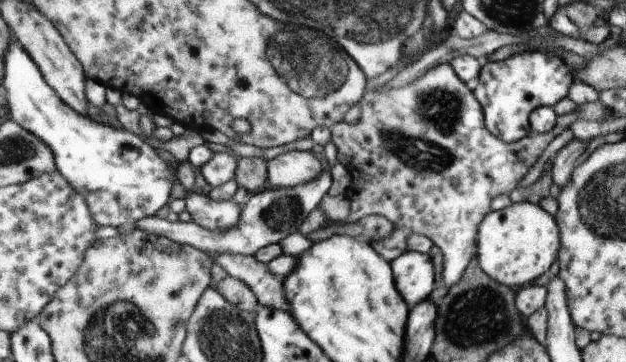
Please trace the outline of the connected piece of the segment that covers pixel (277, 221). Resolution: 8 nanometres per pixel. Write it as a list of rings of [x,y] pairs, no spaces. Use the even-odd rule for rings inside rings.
[[[322,169],[316,179],[308,183],[295,185],[287,188],[272,188],[265,186],[251,194],[250,199],[242,204],[242,211],[238,215],[238,223],[230,227],[228,231],[206,231],[196,223],[190,222],[170,222],[162,214],[144,217],[136,221],[138,230],[154,235],[169,237],[172,241],[186,243],[190,247],[197,247],[209,258],[218,253],[232,253],[232,255],[250,255],[272,243],[279,243],[286,235],[298,231],[300,223],[312,209],[316,208],[320,199],[327,193],[331,179],[327,169]]]

